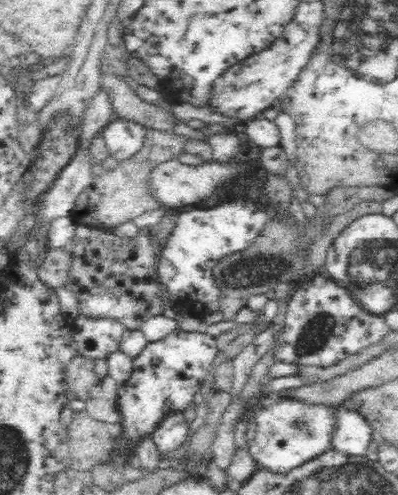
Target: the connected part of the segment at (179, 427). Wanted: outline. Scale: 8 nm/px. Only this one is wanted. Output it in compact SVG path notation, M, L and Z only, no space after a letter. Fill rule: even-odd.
M182 412L173 414L160 424L156 432L153 432L151 440L161 453L173 453L187 441L188 427Z

